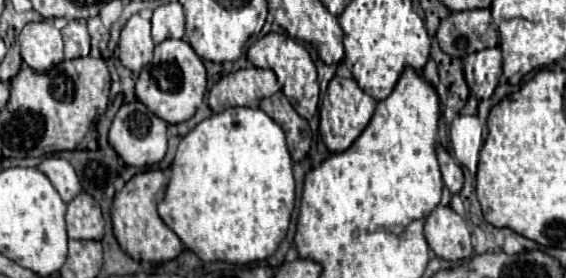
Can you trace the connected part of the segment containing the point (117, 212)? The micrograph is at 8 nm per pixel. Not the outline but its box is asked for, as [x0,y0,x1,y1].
[111,170,183,262]

